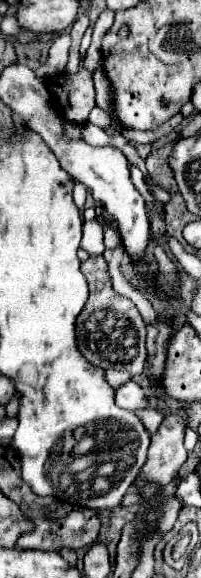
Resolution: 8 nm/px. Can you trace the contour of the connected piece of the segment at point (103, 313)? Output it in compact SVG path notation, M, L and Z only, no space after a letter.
M89 256L81 262L81 270L89 282L89 300L83 306L81 314L75 322L75 338L77 348L85 360L99 368L115 368L125 370L131 376L141 374L145 368L147 352L145 352L145 322L135 308L135 304L123 296L119 296L109 278L109 266L103 256Z

